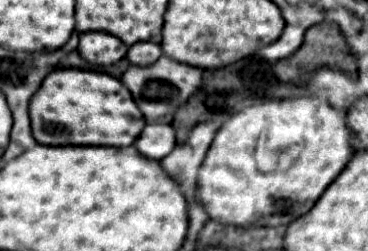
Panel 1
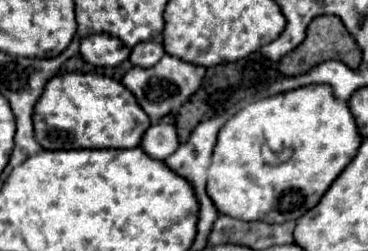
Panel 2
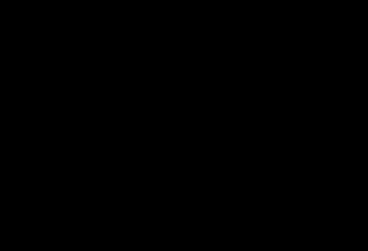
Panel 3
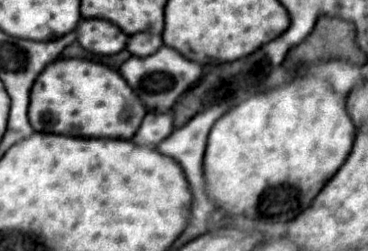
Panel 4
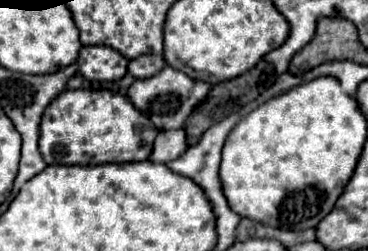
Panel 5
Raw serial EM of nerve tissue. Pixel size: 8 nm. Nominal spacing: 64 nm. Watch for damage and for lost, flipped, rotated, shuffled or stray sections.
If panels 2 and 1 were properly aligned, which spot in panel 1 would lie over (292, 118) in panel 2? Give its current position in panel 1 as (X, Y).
(288, 121)

